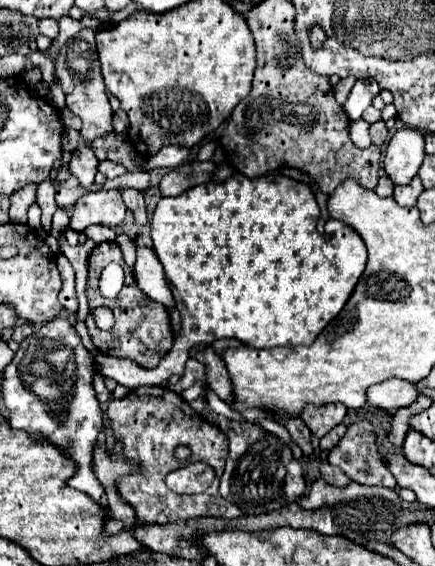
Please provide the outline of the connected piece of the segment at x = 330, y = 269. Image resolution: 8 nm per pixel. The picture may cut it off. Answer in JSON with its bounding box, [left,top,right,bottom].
[94,172,366,390]

